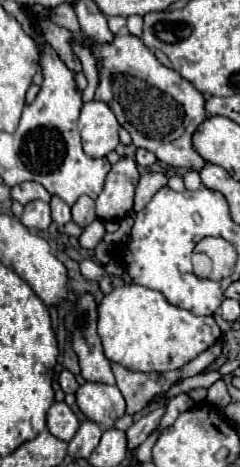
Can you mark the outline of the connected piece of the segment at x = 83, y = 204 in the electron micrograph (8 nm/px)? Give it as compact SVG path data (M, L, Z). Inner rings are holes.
M81 196L81 198L71 206L71 214L73 214L73 222L77 222L81 228L85 228L85 226L91 224L93 220L97 220L95 200L89 198L89 196Z

